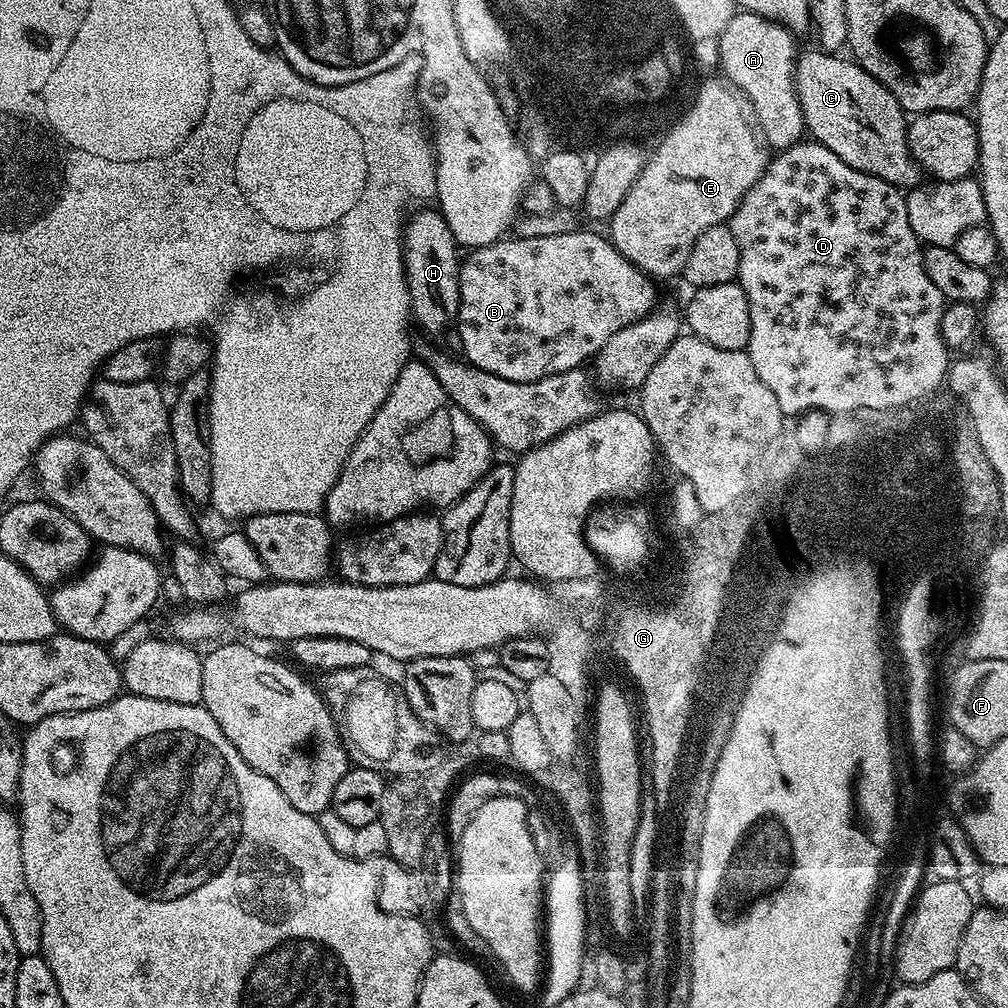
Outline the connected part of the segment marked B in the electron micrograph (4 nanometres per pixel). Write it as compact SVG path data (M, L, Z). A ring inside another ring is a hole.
M579 230L572 233L553 234L538 238L505 238L495 244L487 244L481 248L471 249L463 257L460 266L460 305L456 315L455 327L460 328L460 344L464 347L463 359L474 368L480 368L490 374L498 374L507 380L517 380L523 384L531 380L541 380L571 368L579 368L584 359L595 357L603 344L623 327L630 326L635 320L640 320L657 307L656 288L653 277L630 263L624 255L613 246L611 239L599 236L596 232Z

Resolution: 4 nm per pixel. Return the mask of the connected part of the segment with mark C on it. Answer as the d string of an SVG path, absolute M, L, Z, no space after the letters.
M801 51L795 62L794 83L807 135L826 150L834 150L854 170L874 174L901 190L917 187L922 172L908 152L906 113L894 94L855 60L815 51Z

